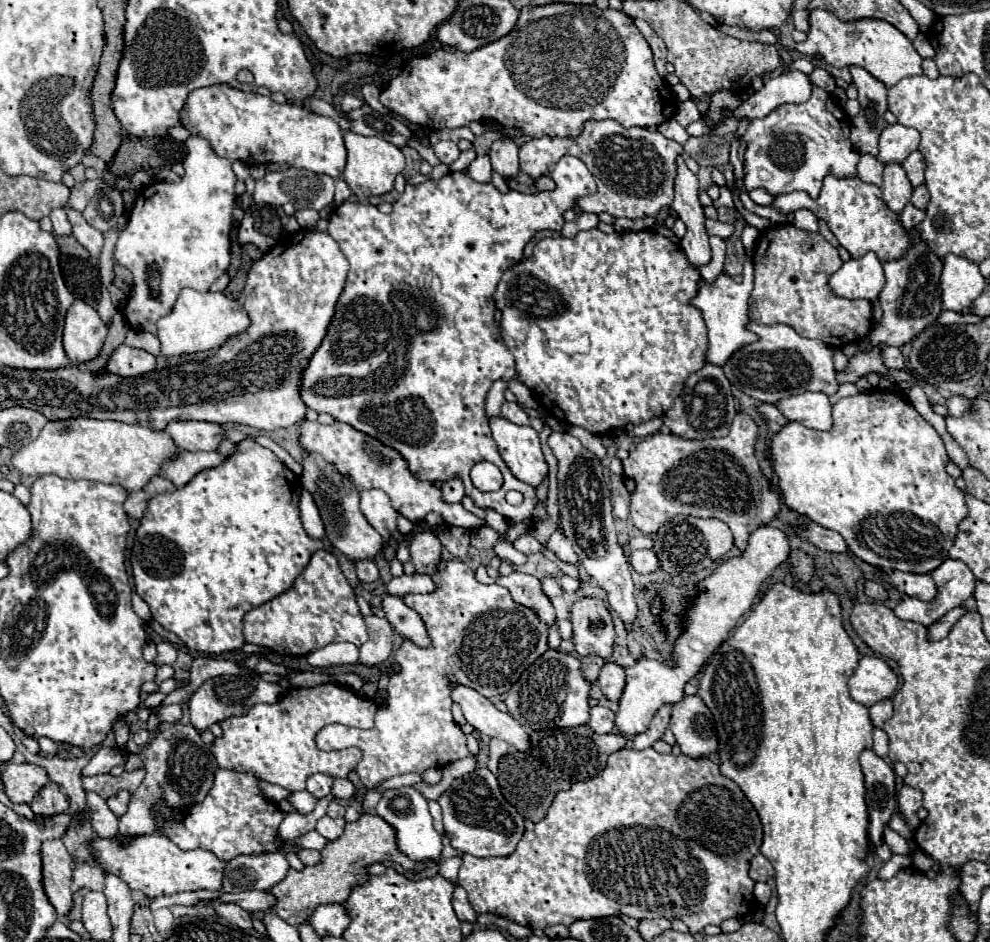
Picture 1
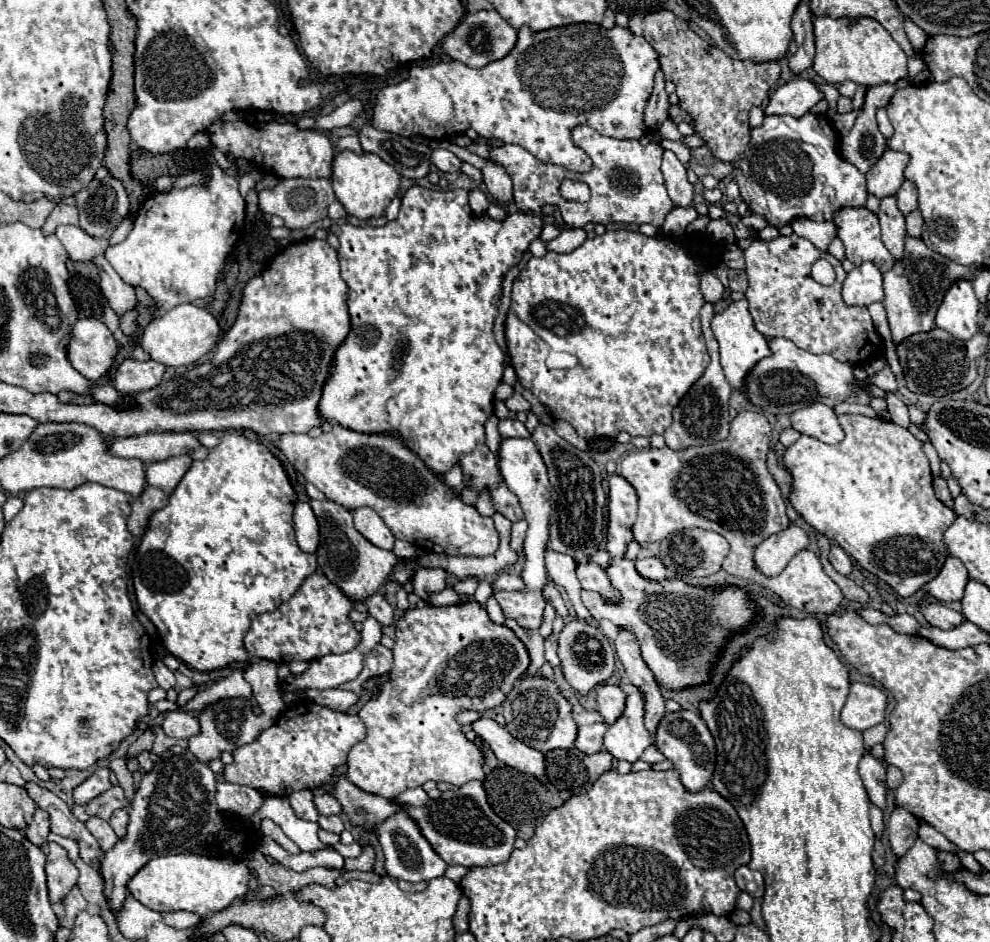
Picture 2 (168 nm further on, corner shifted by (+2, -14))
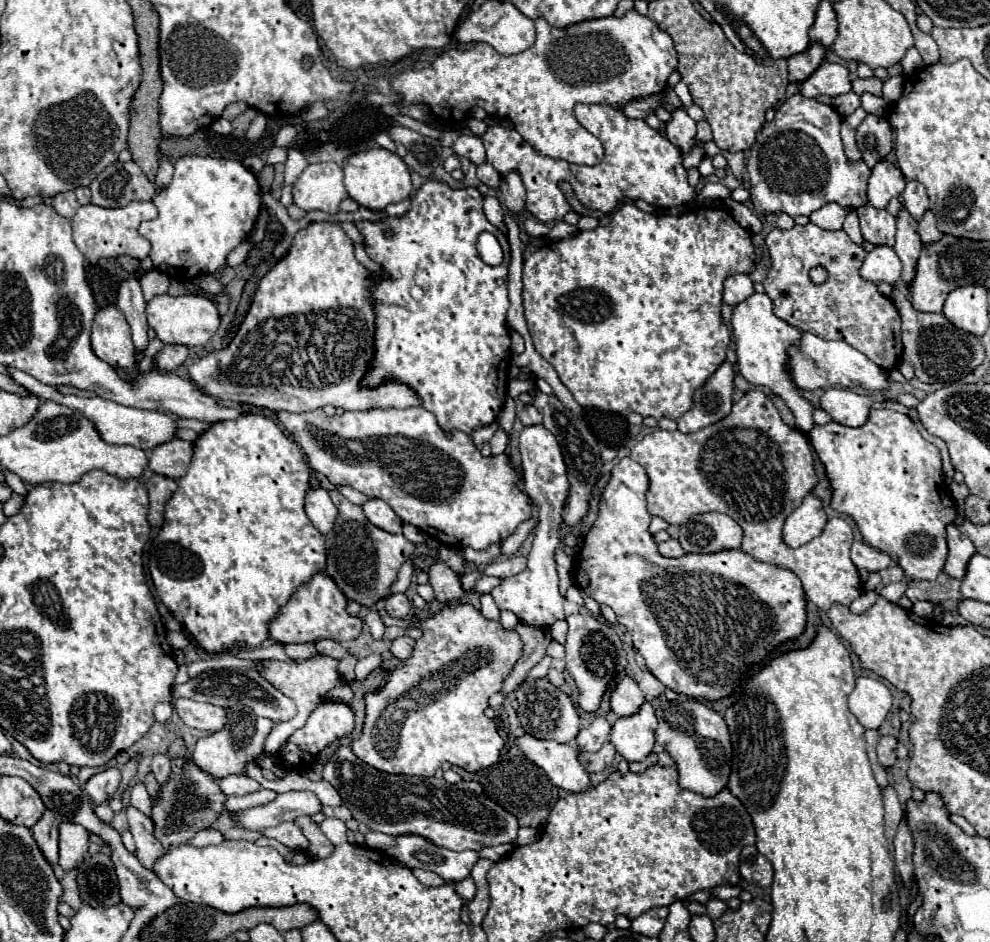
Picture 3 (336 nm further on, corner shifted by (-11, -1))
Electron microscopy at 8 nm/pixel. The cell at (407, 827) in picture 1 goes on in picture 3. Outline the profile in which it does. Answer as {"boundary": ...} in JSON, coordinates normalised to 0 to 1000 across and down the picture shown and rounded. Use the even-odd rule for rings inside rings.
{"boundary":[[[404,886],[400,897],[390,903],[400,916],[412,923],[428,923],[444,929],[448,935],[467,935],[475,929],[477,920],[485,912],[481,903],[455,903],[436,897],[422,886]]]}

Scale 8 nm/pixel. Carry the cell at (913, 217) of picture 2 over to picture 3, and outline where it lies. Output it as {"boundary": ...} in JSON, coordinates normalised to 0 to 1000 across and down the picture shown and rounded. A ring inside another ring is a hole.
{"boundary":[[[935,224],[933,230],[931,230],[931,235],[927,237],[927,249],[929,249],[929,254],[931,254],[933,260],[945,258],[952,252],[952,247],[945,243],[945,230],[943,230],[941,224]]]}

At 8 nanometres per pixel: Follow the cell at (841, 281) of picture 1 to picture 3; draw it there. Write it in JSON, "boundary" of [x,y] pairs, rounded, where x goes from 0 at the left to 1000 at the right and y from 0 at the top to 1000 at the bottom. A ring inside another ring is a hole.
{"boundary":[[[883,262],[873,275],[873,281],[869,286],[869,292],[873,296],[881,300],[895,298],[899,303],[907,300],[909,290],[911,290],[911,279],[901,262]]]}

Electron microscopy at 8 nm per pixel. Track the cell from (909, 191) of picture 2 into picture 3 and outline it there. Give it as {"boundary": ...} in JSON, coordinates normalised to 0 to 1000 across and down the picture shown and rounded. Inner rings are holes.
{"boundary":[[[917,192],[915,194],[915,201],[911,205],[911,213],[913,213],[913,220],[917,222],[917,226],[929,235],[933,224],[937,222],[937,207],[935,207],[935,201],[931,194],[927,192]]]}

